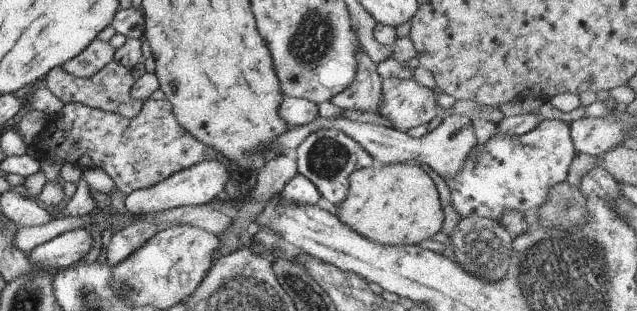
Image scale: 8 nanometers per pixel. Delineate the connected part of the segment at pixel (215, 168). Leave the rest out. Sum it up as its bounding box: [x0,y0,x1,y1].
[124,159,229,217]

